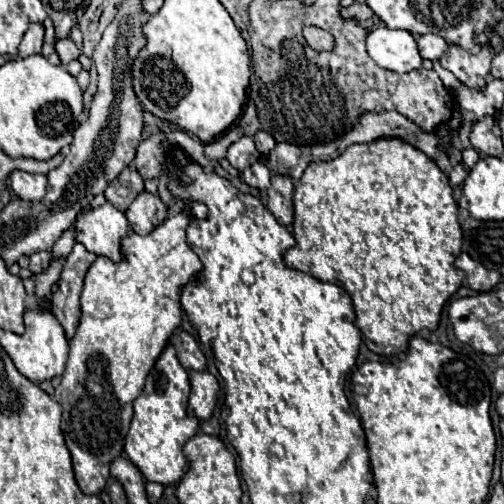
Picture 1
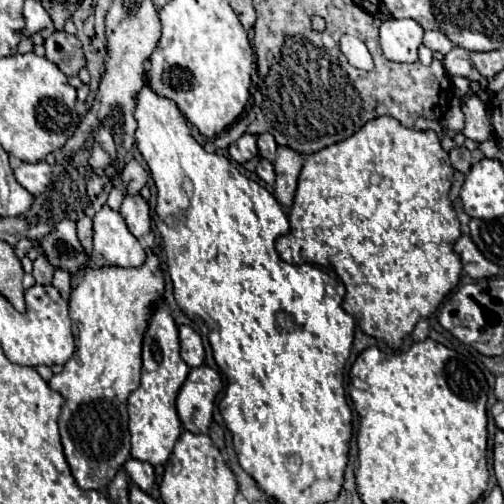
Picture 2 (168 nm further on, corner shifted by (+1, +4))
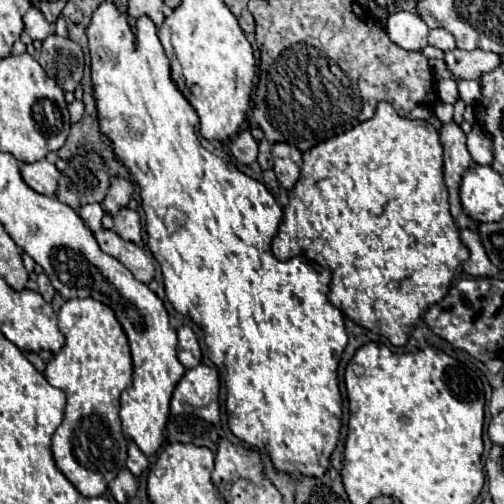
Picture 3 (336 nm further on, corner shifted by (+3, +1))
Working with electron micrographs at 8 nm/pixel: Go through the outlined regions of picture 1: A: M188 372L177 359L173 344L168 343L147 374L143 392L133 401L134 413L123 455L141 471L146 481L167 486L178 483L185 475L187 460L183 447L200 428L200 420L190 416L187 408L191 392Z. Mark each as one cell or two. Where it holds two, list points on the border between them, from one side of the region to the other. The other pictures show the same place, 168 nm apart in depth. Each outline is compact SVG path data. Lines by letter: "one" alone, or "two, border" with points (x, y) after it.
A: one

